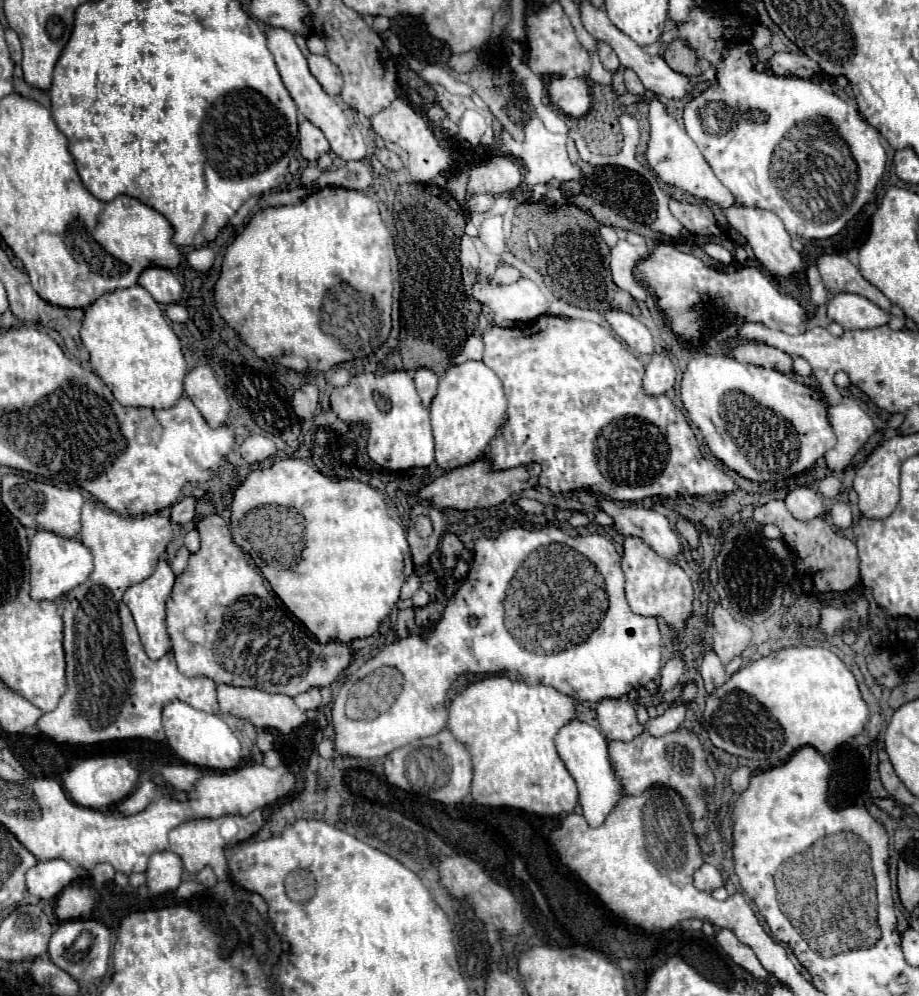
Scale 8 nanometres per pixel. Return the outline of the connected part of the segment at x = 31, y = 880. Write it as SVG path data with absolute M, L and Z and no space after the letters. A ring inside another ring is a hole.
M65 860L37 862L37 866L27 872L29 894L41 900L59 896L63 888L75 880L77 880L77 872Z

